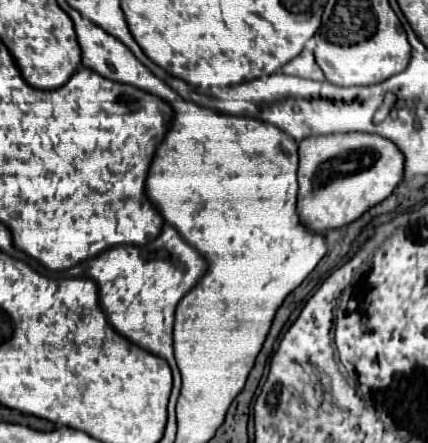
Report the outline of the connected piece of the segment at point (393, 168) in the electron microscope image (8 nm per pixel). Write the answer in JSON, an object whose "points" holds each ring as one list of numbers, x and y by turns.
{"points":[[327,134,327,136,311,136,299,142,299,198,297,198,297,214,307,230,313,234,325,236,329,230,339,230,359,220,369,208,381,204,389,198,399,182,403,180,403,152,395,146,395,142,379,136,379,134]]}

